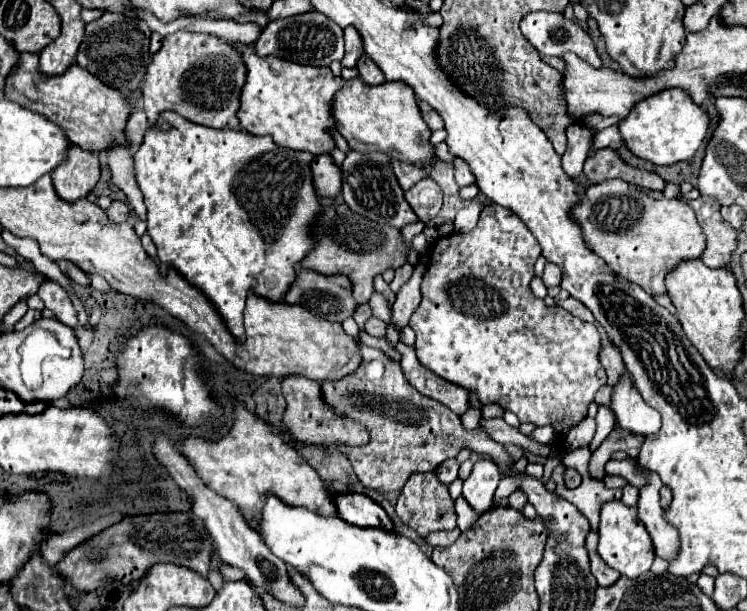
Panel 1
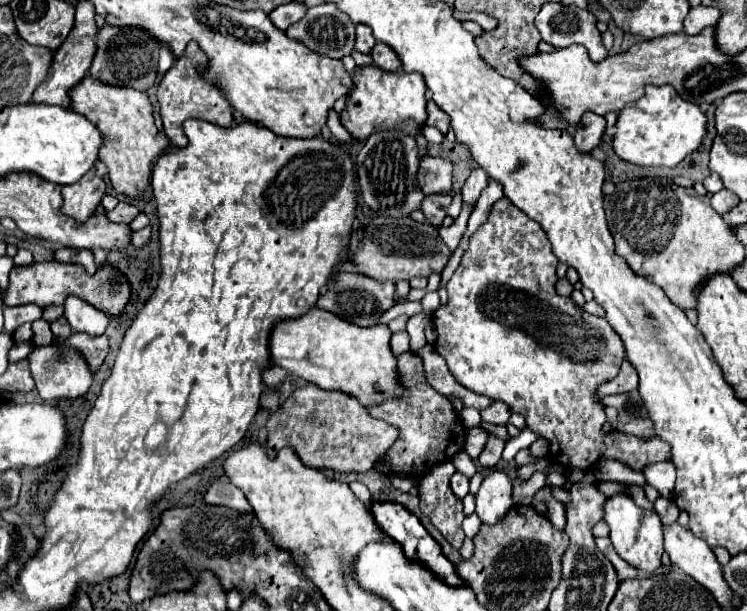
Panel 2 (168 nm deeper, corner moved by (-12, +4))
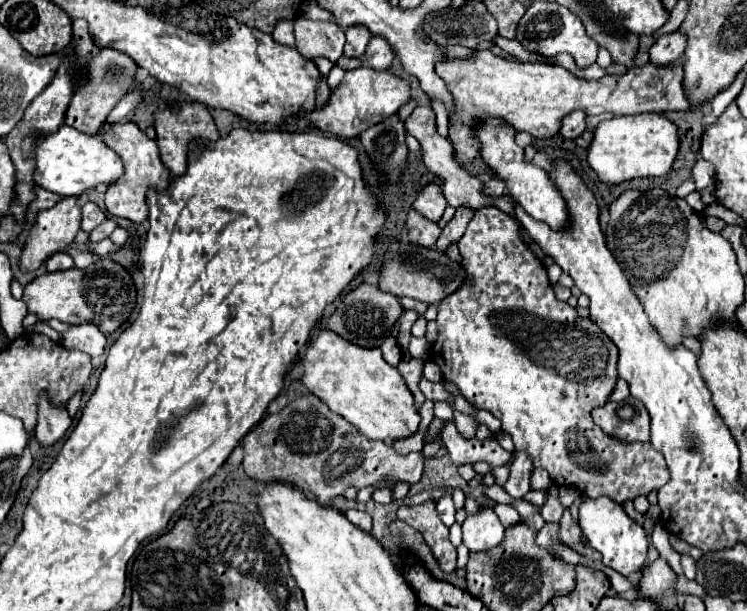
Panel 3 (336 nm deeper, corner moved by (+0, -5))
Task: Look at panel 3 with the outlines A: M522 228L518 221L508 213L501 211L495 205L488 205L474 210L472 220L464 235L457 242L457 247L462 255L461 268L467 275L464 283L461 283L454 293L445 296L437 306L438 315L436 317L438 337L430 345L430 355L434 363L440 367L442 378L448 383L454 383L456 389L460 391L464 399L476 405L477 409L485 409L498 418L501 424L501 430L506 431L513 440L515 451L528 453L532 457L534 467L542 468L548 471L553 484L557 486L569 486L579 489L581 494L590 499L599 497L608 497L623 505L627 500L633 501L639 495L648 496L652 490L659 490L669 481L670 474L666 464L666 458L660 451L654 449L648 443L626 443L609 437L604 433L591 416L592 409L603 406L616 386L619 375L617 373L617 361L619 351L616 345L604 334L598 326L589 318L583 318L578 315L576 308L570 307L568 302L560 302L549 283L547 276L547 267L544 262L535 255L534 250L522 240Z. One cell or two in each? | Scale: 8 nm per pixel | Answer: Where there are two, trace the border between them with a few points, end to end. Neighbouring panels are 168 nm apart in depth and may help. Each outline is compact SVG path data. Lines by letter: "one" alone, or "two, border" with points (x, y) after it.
A: one

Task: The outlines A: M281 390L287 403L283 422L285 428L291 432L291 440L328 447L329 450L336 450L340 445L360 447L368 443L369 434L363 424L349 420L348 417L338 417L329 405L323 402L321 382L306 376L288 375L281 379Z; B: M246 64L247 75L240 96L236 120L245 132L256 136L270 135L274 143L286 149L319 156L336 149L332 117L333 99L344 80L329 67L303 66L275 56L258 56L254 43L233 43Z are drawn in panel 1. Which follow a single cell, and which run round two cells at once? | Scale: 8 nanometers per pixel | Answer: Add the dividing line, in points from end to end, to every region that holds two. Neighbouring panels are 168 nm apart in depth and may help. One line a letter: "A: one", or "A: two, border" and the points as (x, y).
A: one
B: one

